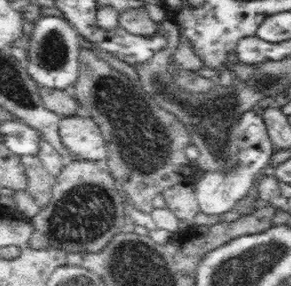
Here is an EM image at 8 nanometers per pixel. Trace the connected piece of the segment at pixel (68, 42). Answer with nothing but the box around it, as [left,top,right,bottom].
[26,16,80,92]

